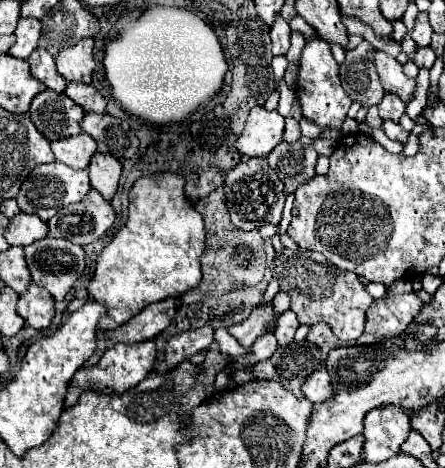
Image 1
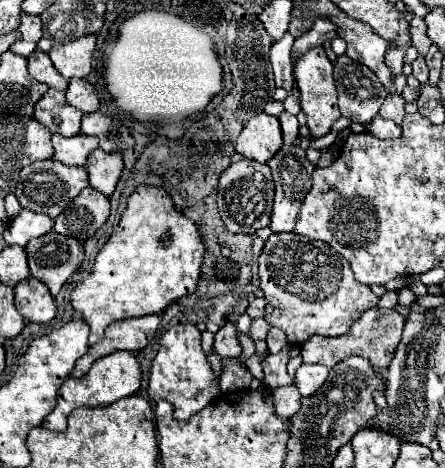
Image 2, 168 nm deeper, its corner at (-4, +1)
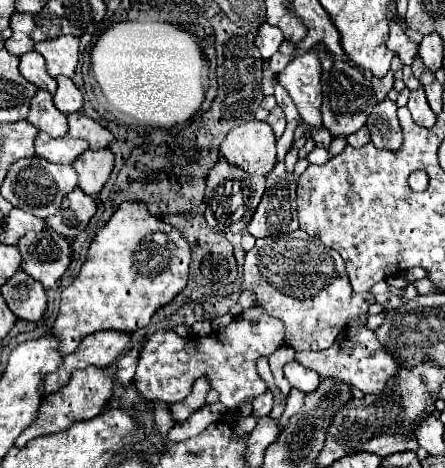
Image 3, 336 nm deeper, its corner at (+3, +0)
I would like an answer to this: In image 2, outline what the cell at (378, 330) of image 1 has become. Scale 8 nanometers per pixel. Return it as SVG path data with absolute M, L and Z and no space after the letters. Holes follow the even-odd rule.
M372 308L368 312L364 312L360 316L360 320L356 320L356 324L350 328L348 334L344 336L336 336L336 338L326 338L326 336L312 336L312 340L306 340L302 344L302 358L304 364L322 364L326 368L332 368L336 362L356 354L356 356L364 356L372 362L374 368L380 368L380 372L384 372L392 360L392 354L402 338L402 330L404 330L406 318L402 314L398 314L394 308L392 310L384 310L384 308Z

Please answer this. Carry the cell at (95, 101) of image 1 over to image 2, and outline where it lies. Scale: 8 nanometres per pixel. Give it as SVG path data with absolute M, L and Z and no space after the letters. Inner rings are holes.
M72 78L70 84L68 84L68 90L66 90L66 100L70 106L82 110L82 112L96 112L98 106L100 106L100 100L98 100L98 94L96 94L96 88L84 80L84 78Z

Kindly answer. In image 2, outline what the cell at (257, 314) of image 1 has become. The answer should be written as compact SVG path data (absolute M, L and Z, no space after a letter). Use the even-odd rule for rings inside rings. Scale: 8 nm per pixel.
M234 322L224 324L218 332L216 332L216 342L214 342L214 350L216 354L208 358L208 362L212 364L216 376L220 374L220 360L226 356L238 356L242 354L242 346L238 340L238 328Z

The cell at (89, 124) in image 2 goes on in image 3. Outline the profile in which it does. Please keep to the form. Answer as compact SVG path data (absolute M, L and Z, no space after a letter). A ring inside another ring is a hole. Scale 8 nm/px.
M71 113L69 119L69 135L77 139L85 139L91 149L105 149L115 137L111 131L101 127L97 121L85 117L83 113Z

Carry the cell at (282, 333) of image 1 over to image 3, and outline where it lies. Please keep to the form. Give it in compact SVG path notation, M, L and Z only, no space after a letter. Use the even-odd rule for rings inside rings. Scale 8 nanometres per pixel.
M267 391L265 395L259 395L259 397L253 401L253 405L251 405L251 415L257 417L257 419L261 419L261 417L267 417L271 409L273 409L273 395L271 395L271 391Z

